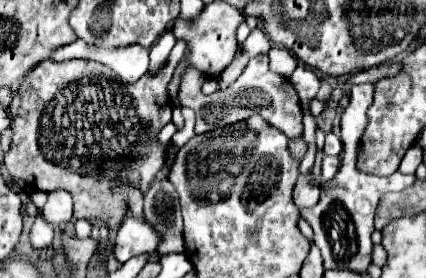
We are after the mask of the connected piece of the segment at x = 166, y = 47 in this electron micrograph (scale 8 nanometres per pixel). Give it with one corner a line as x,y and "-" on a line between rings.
166,30
158,40
156,44
150,48
150,72
156,72
164,62
166,62
166,56
170,54
170,50
174,48
176,44
176,36
172,30

